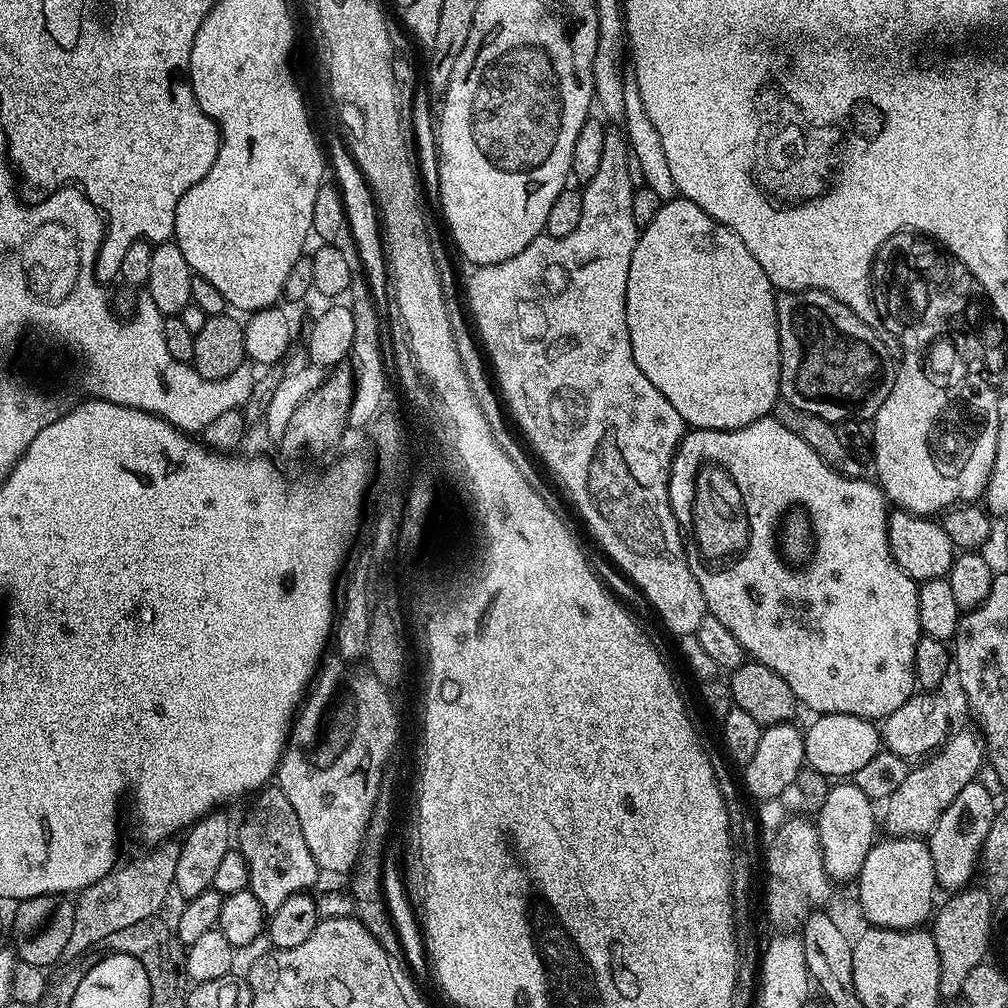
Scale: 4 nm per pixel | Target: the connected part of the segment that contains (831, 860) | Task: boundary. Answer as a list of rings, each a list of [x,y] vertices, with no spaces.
[[[836,782],[829,787],[826,802],[822,802],[814,823],[820,835],[824,872],[832,877],[833,881],[855,881],[859,877],[862,862],[866,862],[866,854],[870,854],[872,845],[877,839],[878,812],[872,807],[874,801],[853,782]]]

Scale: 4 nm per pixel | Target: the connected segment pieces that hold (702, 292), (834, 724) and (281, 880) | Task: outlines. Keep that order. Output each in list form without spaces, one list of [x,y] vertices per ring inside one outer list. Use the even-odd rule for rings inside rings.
[[[677,198],[661,203],[654,222],[646,226],[636,238],[634,258],[630,262],[630,278],[626,282],[626,322],[630,330],[630,346],[634,354],[634,362],[638,362],[638,370],[662,390],[666,402],[682,414],[685,425],[692,428],[709,428],[710,430],[734,430],[742,426],[750,426],[750,422],[761,420],[776,407],[780,394],[780,335],[776,321],[777,293],[772,287],[770,278],[766,278],[766,270],[758,266],[758,258],[746,250],[746,242],[738,238],[736,232],[731,232],[722,226],[706,210],[702,210],[694,202]]]
[[[833,712],[817,715],[815,719],[816,721],[804,732],[804,763],[807,767],[818,770],[823,776],[852,778],[856,771],[861,770],[866,762],[870,762],[882,750],[881,729],[871,720],[863,720],[850,714],[834,714]]]
[[[265,786],[251,800],[252,805],[240,824],[240,832],[238,828],[238,851],[243,854],[248,867],[248,888],[254,898],[258,898],[265,913],[271,914],[282,906],[282,902],[286,902],[286,898],[308,892],[318,877],[318,869],[314,854],[310,854],[310,846],[306,846],[306,838],[302,838],[298,814],[294,814],[294,806],[290,806],[280,787]]]

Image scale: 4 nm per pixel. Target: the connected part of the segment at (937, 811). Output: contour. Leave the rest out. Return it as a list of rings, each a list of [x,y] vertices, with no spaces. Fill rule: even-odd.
[[[969,728],[961,732],[953,731],[927,759],[916,764],[917,768],[913,767],[905,774],[902,784],[887,798],[888,809],[882,812],[882,828],[888,831],[885,833],[889,837],[927,837],[938,818],[942,818],[946,806],[950,806],[950,802],[962,794],[967,784],[979,777],[976,775],[980,767],[986,764],[986,749],[979,731]]]

